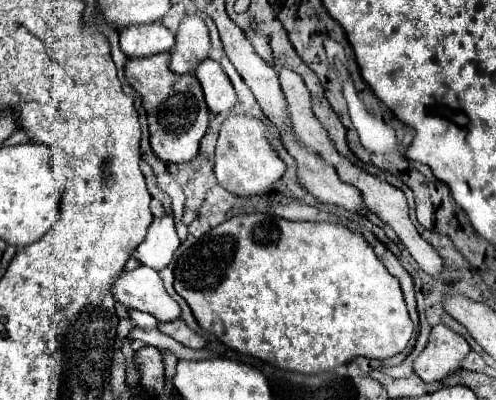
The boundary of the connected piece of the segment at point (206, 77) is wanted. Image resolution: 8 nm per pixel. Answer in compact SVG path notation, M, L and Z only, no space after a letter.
M206 58L198 68L196 68L196 78L202 84L206 104L212 114L222 114L230 112L236 104L236 94L232 88L230 78L222 70L222 66L216 60Z

